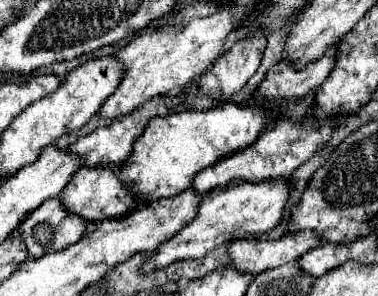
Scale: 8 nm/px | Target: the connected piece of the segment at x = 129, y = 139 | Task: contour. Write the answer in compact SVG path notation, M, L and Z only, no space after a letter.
M172 94L172 96L160 96L160 100L148 100L148 104L144 104L144 108L136 108L136 112L132 112L132 116L124 116L124 120L114 120L110 126L98 128L92 134L78 138L74 144L70 144L70 150L84 156L86 158L86 166L110 166L110 164L124 164L128 160L128 156L132 154L132 146L136 142L136 138L142 134L142 130L146 128L146 124L156 118L162 116L164 112L160 112L160 108L166 108L166 112L174 110L176 106L180 106L186 100L186 94Z

